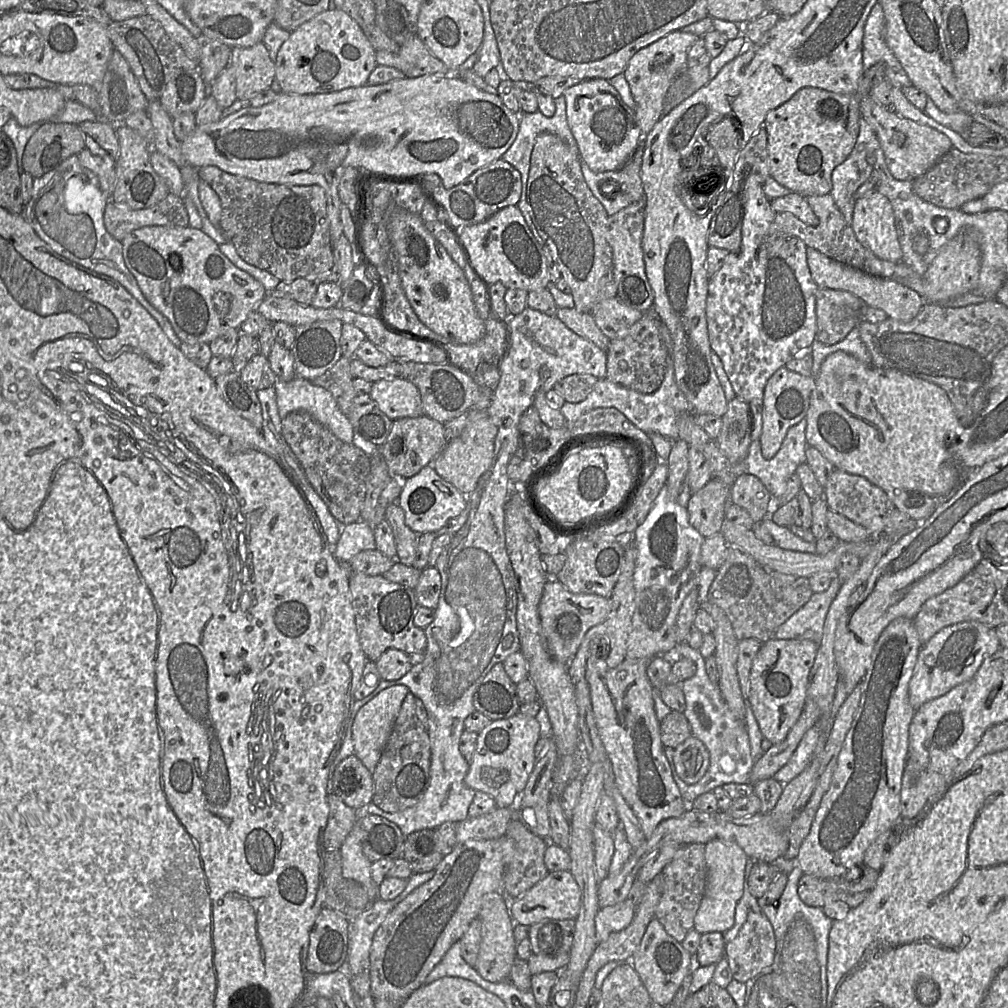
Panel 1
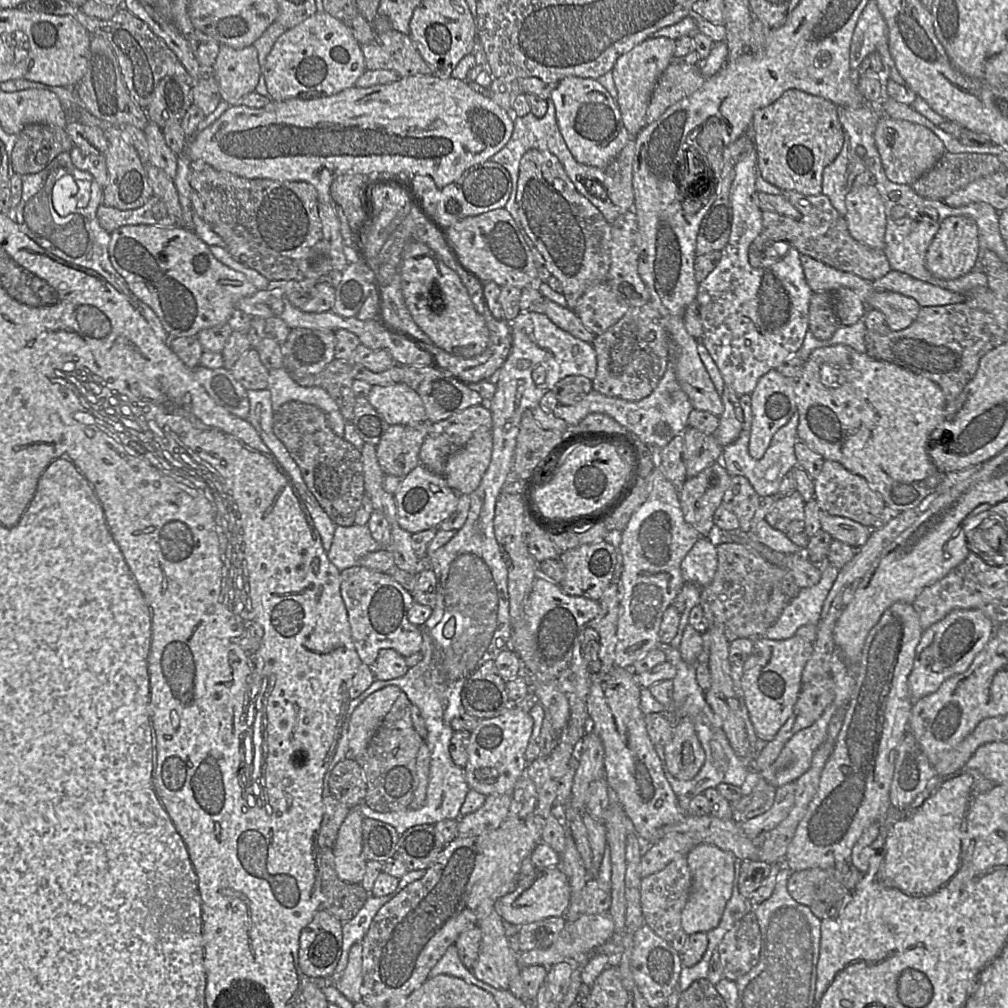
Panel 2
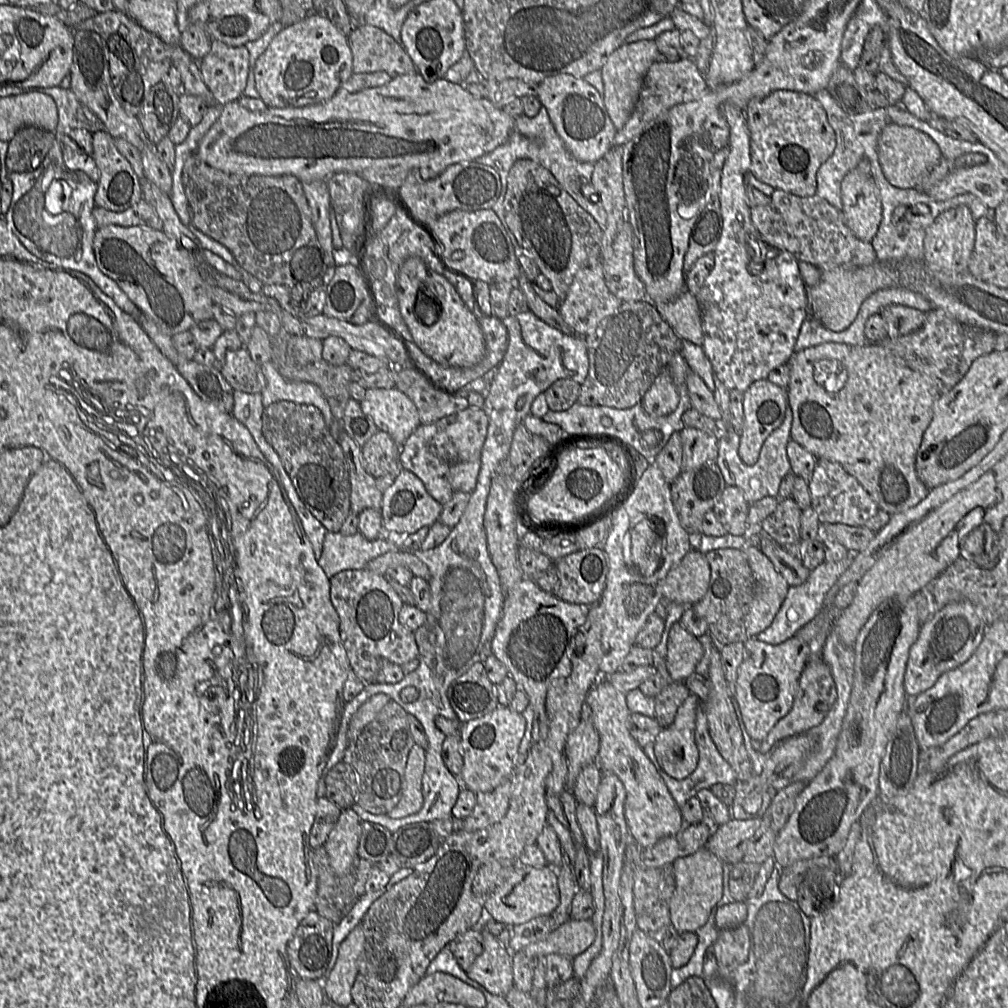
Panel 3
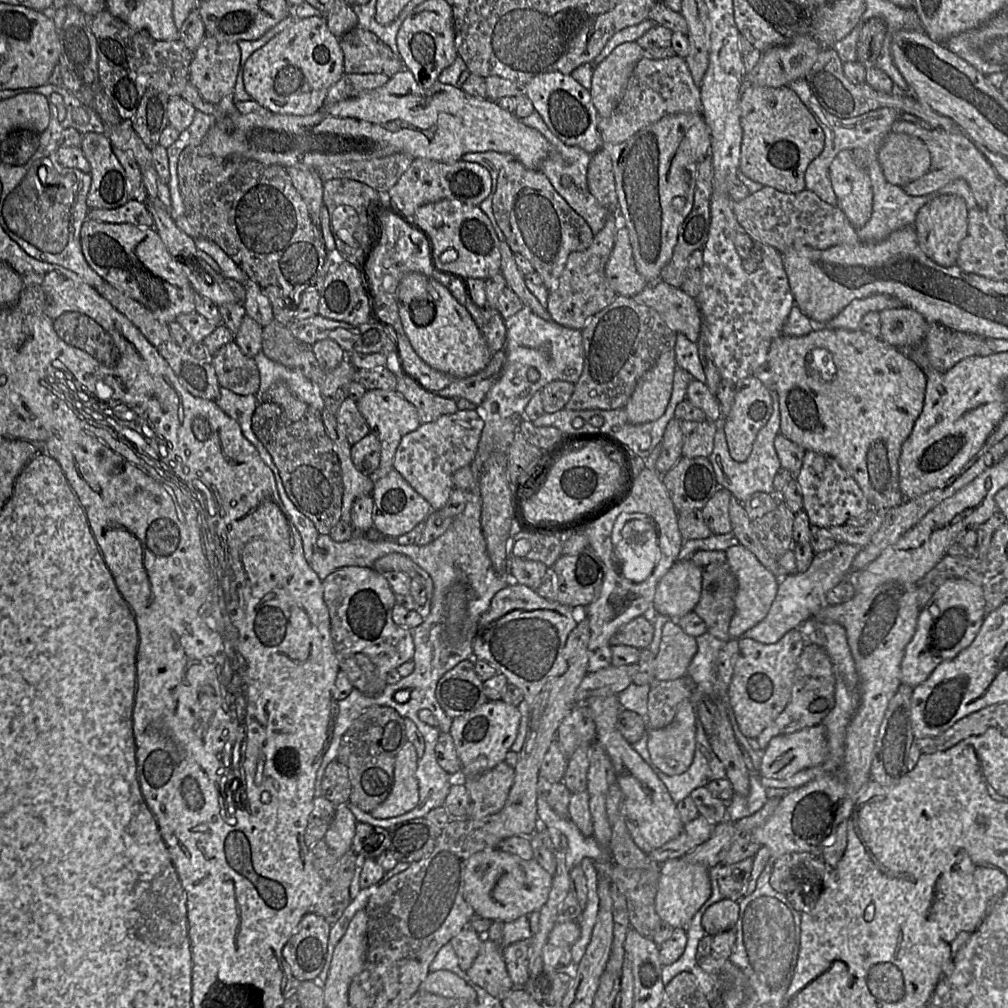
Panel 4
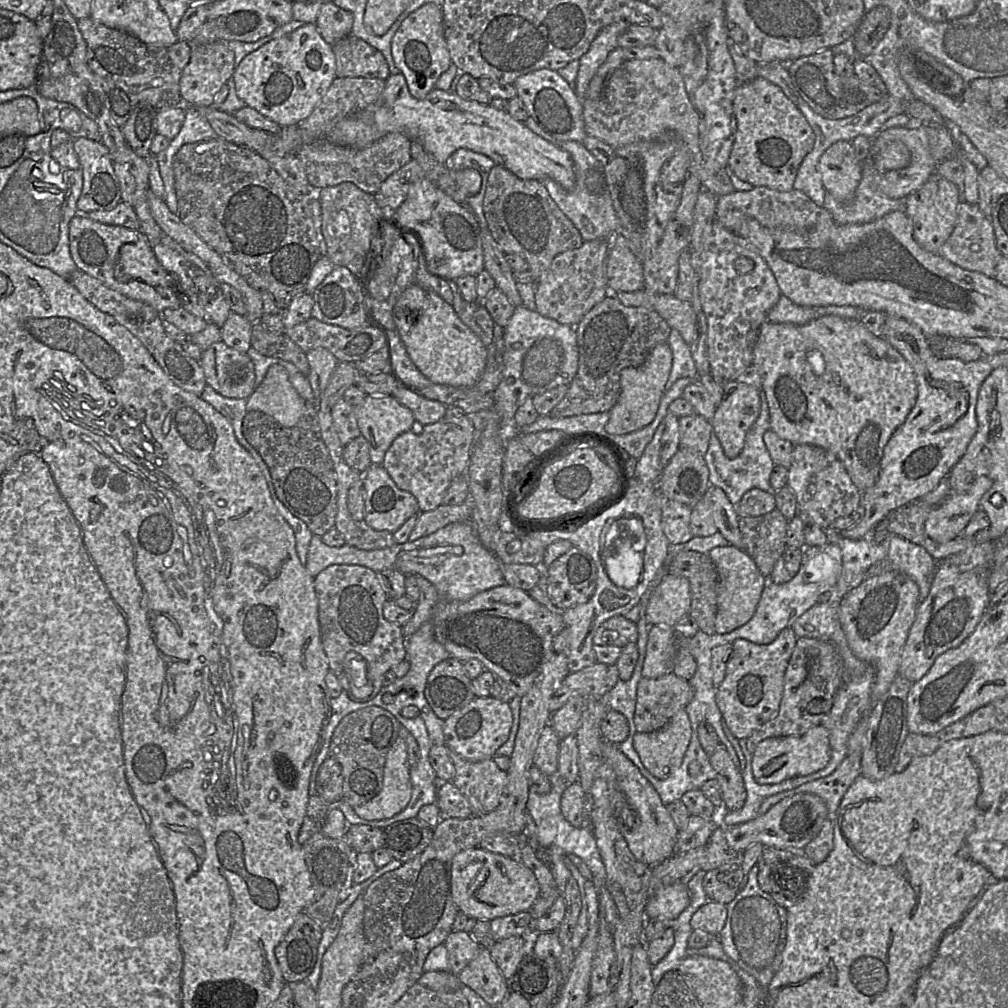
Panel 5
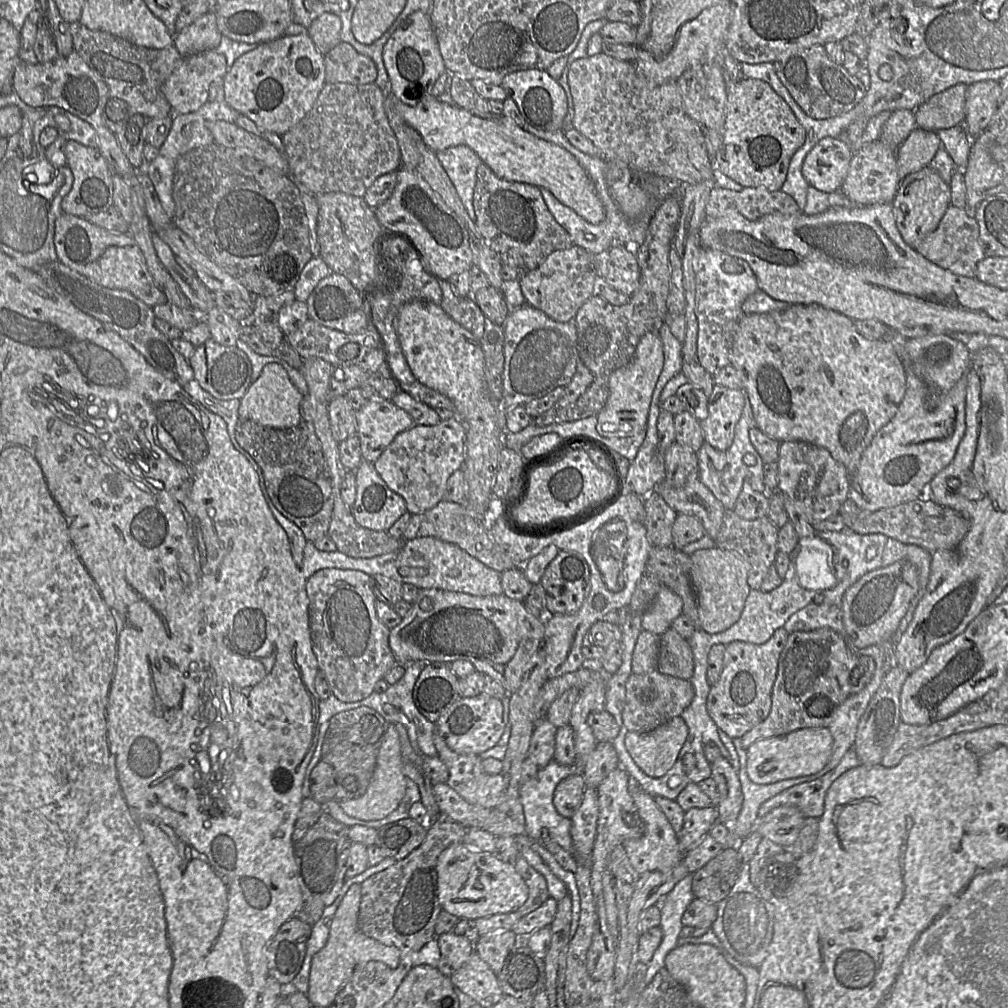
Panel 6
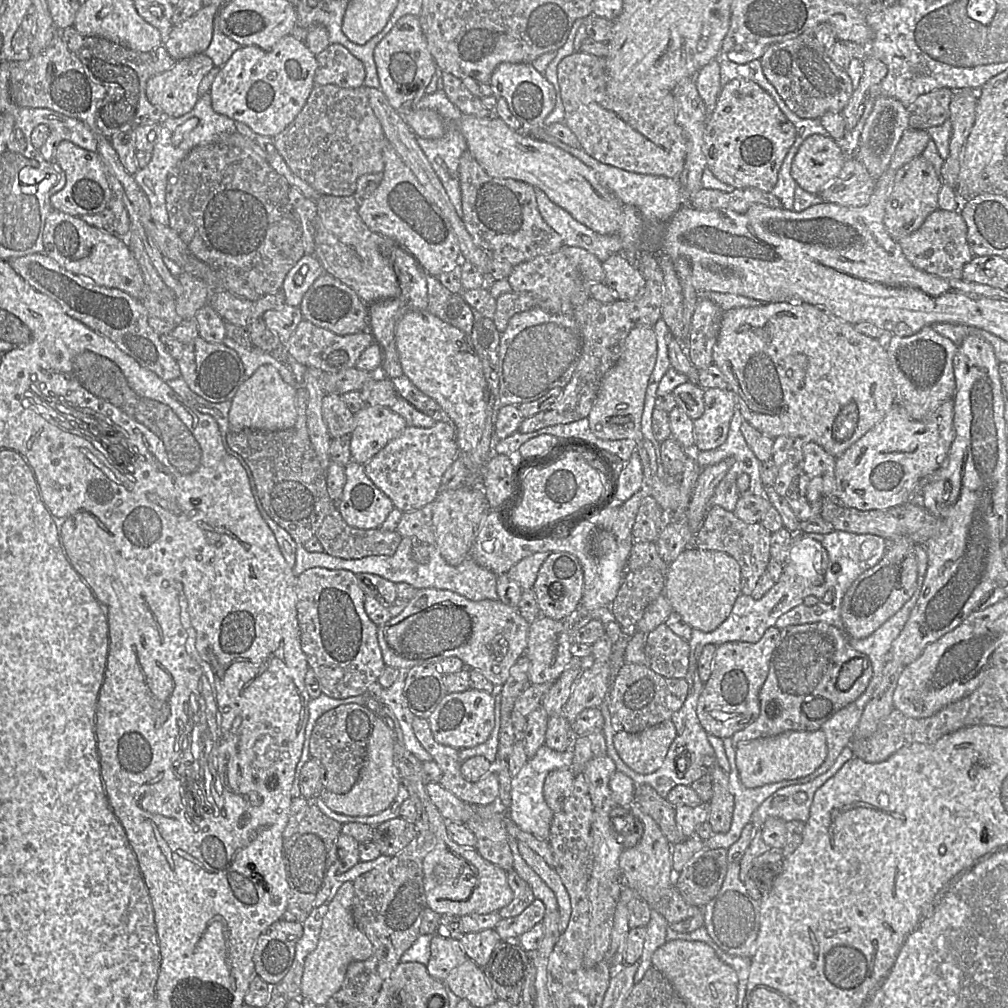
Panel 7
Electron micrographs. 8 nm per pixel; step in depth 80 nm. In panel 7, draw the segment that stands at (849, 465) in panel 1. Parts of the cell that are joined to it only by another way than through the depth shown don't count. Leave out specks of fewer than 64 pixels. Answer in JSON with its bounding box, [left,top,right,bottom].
[712,302,895,458]

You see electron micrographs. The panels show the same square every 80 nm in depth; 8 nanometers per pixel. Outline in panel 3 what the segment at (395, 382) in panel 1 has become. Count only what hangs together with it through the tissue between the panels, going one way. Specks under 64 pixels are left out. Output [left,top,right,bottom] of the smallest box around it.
[360,387,421,449]

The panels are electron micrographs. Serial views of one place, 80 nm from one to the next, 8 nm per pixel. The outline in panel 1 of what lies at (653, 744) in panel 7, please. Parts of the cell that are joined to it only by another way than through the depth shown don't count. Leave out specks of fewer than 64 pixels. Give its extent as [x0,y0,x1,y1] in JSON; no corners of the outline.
[673,735,709,784]

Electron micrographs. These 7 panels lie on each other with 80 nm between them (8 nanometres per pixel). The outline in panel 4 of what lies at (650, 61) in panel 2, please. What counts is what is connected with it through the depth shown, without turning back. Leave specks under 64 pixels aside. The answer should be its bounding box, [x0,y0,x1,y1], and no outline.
[589,42,644,118]

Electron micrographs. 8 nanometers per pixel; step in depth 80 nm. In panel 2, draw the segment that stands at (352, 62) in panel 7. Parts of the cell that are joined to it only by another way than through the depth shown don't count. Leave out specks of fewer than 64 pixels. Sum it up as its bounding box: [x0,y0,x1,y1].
[361,30,431,77]

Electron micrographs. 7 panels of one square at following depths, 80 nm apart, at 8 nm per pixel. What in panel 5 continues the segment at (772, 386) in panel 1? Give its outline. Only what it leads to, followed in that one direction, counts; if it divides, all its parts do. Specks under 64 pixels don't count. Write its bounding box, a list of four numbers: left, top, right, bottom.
[709,380,760,458]

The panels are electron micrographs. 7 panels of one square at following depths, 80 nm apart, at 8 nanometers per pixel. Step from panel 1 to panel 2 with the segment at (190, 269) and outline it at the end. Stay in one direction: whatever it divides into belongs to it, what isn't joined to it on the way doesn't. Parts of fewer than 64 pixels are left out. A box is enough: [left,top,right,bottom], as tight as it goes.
[108,226,258,337]

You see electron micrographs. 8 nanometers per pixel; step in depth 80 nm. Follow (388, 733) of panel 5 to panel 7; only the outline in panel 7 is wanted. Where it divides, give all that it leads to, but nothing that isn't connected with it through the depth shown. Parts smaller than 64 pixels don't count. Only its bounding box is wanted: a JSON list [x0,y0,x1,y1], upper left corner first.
[309,703,380,794]

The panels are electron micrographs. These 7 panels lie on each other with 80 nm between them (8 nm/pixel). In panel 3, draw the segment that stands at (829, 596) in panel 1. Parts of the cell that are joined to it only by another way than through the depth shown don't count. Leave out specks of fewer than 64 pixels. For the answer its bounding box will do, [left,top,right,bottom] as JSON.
[756,552,857,645]

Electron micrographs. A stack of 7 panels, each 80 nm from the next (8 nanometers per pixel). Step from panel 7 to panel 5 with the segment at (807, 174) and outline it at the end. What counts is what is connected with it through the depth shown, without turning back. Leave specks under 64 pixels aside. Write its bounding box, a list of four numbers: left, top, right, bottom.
[817,141,862,203]

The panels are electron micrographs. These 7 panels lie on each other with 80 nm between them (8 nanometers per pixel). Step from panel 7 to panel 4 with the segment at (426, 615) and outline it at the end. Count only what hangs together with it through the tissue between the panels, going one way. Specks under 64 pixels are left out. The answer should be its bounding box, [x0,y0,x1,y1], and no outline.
[373,553,584,704]

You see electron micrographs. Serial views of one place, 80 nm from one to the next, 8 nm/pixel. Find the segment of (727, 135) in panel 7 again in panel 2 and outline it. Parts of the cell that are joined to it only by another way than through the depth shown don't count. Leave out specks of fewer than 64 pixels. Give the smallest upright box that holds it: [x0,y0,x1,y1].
[751,89,844,194]

